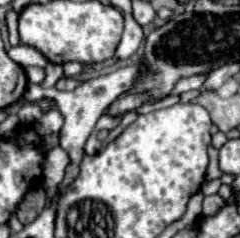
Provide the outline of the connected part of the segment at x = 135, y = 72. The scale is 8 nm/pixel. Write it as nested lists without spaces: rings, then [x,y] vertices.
[[[134,63],[134,65],[128,65],[128,67],[122,67],[110,75],[100,75],[100,77],[92,77],[92,79],[86,79],[82,81],[76,89],[72,91],[58,91],[58,89],[40,89],[40,95],[46,95],[46,97],[52,97],[58,105],[58,111],[62,113],[64,117],[64,125],[60,129],[60,147],[64,151],[68,151],[72,163],[70,167],[66,169],[66,177],[62,181],[62,187],[66,187],[66,179],[70,179],[70,175],[74,175],[74,171],[78,171],[78,159],[82,159],[84,155],[84,143],[88,139],[88,135],[92,133],[96,121],[100,119],[100,115],[104,113],[104,109],[126,89],[130,89],[130,85],[134,85],[140,77],[140,71],[142,71],[142,65],[140,63]]]

